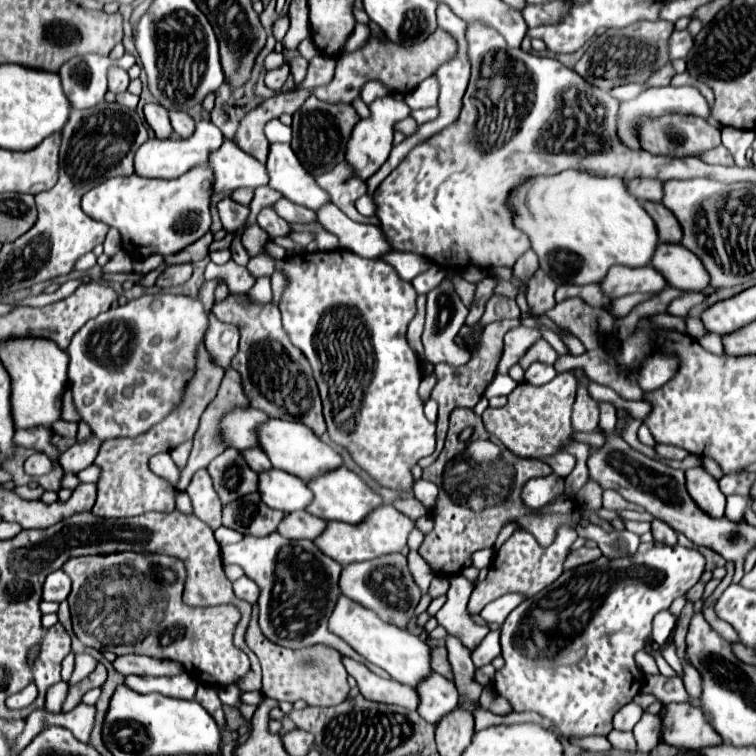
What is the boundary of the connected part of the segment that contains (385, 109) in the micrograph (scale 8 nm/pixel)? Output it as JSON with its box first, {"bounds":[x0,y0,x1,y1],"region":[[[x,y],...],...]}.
{"bounds":[346,98,411,180],"region":[[[378,98],[370,104],[370,116],[360,120],[350,136],[350,142],[346,146],[346,160],[354,166],[354,170],[368,180],[378,168],[386,162],[392,150],[392,138],[394,138],[394,124],[408,116],[411,109],[404,101],[397,101],[394,98]]]}

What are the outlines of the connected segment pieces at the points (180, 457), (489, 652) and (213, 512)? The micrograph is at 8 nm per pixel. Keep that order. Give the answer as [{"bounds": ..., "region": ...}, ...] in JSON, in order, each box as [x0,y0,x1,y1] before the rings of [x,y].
[{"bounds":[170,440,192,468],"region":[[[188,440],[188,442],[182,442],[180,446],[176,446],[170,454],[172,454],[172,460],[174,460],[174,464],[178,466],[178,468],[184,468],[184,464],[186,464],[186,460],[188,460],[188,454],[190,454],[190,448],[192,448],[192,440]]]},{"bounds":[472,628,500,668],"region":[[[492,628],[492,630],[488,632],[488,636],[480,642],[480,646],[472,652],[474,666],[476,666],[476,668],[486,666],[486,664],[490,664],[498,654],[500,654],[500,630],[498,630],[498,628]]]},{"bounds":[186,470,222,528],"region":[[[198,470],[194,476],[192,476],[192,482],[190,486],[186,488],[190,500],[192,500],[192,508],[194,508],[194,514],[201,520],[206,520],[211,528],[220,528],[220,510],[222,510],[222,502],[212,486],[212,478],[208,474],[208,470]]]}]

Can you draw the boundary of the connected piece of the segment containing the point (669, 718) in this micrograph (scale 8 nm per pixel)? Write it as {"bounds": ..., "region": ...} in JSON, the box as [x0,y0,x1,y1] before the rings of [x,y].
{"bounds":[662,704,722,748],"region":[[[692,704],[666,706],[666,718],[662,718],[662,740],[670,746],[682,748],[704,748],[706,744],[722,742],[704,718],[702,710]]]}

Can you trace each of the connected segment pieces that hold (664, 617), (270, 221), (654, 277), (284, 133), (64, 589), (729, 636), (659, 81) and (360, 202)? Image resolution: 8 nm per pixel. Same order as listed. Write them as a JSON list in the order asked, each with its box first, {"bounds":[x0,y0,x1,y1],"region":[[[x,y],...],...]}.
[{"bounds":[652,610,676,644],"region":[[[662,610],[654,616],[654,628],[652,628],[652,640],[656,644],[664,644],[668,634],[672,632],[672,628],[676,626],[676,616],[670,610]]]},{"bounds":[258,208,290,238],"region":[[[262,208],[262,212],[258,214],[258,224],[262,224],[262,228],[268,232],[270,238],[276,238],[276,236],[286,236],[290,234],[290,226],[284,218],[280,218],[274,208]]]},{"bounds":[602,268,668,300],"region":[[[610,268],[610,276],[602,280],[602,290],[612,300],[632,294],[632,292],[650,292],[658,294],[668,288],[666,278],[656,268]]]},{"bounds":[264,118,292,144],"region":[[[272,118],[270,122],[266,122],[264,134],[266,134],[266,138],[268,138],[270,144],[274,144],[274,142],[290,144],[290,140],[292,140],[292,128],[284,126],[278,118]]]},{"bounds":[42,570,70,602],"region":[[[56,570],[48,574],[44,582],[44,594],[42,598],[48,602],[62,602],[70,594],[70,576],[64,570]]]},{"bounds":[704,606,740,644],"region":[[[712,606],[704,610],[704,618],[706,618],[706,622],[708,622],[708,624],[710,624],[710,626],[712,626],[724,640],[728,640],[728,642],[732,642],[732,644],[738,644],[738,642],[740,642],[736,630],[734,630],[728,622],[718,620],[718,618],[714,616],[714,608],[712,608]]]},{"bounds":[644,64,674,86],"region":[[[666,64],[666,66],[662,66],[660,70],[656,70],[644,84],[646,84],[646,86],[668,86],[672,76],[674,76],[672,64]]]},{"bounds":[356,194,378,216],"region":[[[364,194],[364,196],[360,196],[360,198],[356,200],[356,208],[358,208],[358,212],[360,212],[362,216],[376,216],[378,206],[376,206],[376,200],[374,200],[374,194]]]}]

